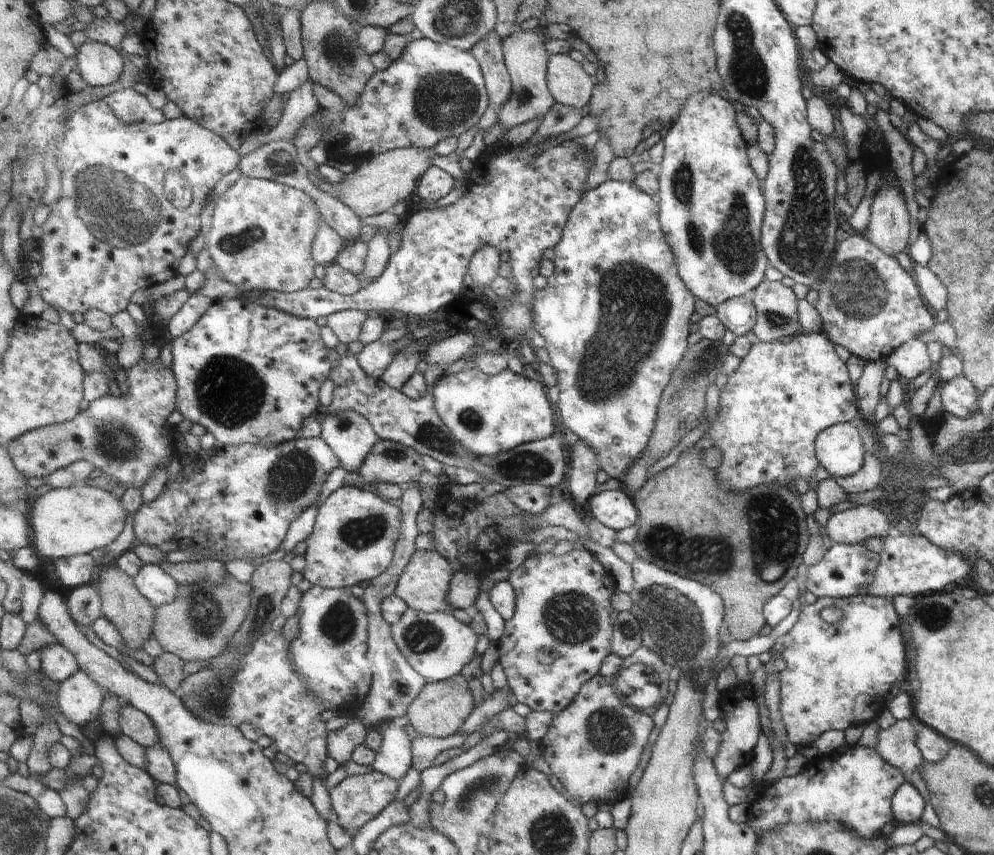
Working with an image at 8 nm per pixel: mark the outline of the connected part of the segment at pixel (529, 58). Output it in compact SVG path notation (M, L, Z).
M514 28L504 39L504 58L513 86L509 100L497 110L505 130L534 118L544 120L547 112L556 104L548 86L548 61L551 55L545 48L546 37L541 29L525 31Z

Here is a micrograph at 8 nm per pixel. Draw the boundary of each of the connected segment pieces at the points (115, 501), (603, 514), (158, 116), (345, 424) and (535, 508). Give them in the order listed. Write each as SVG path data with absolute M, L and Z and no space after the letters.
M83 484L51 489L33 499L28 522L34 552L40 560L55 562L113 544L127 526L127 512L119 497L103 488Z
M602 489L590 499L589 507L596 520L615 531L640 522L640 511L637 510L636 503L619 490Z
M124 88L104 97L117 118L125 124L149 122L152 124L165 122L167 118L162 110L153 108L143 94L133 88Z
M357 410L321 414L319 420L322 426L320 437L335 452L348 477L358 477L356 473L380 440L372 423Z
M528 483L517 487L507 487L504 494L524 512L539 515L551 505L552 492L553 487Z

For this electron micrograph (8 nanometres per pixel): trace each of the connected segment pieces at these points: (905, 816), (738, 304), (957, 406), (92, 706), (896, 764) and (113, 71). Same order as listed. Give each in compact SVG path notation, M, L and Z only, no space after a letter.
M903 782L890 799L891 815L894 823L913 824L920 820L925 804L917 790Z
M746 295L721 302L716 306L715 316L726 330L735 335L745 335L756 320L755 308Z
M962 375L951 380L939 381L937 390L941 397L942 411L959 419L968 419L975 410L977 392Z
M79 670L71 678L61 683L59 704L61 714L73 724L83 727L98 720L99 710L103 706L105 691L87 672Z
M895 720L886 730L879 729L877 734L877 744L875 744L875 752L883 762L887 762L889 766L893 766L895 770L899 770L901 774L907 776L917 768L920 757L917 746L915 746L915 732L918 726L913 726L909 720Z
M87 40L77 51L77 67L90 86L109 86L124 74L123 56L106 43Z

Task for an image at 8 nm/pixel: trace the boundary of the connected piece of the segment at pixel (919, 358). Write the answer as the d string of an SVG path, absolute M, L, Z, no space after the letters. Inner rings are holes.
M918 339L901 344L884 359L884 362L886 366L894 368L897 377L904 384L923 374L931 366L926 346Z

